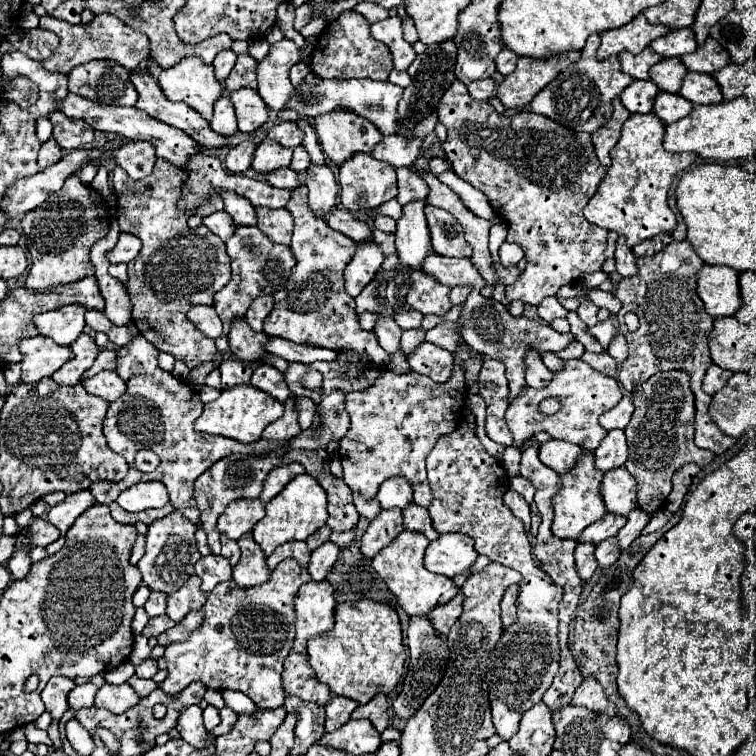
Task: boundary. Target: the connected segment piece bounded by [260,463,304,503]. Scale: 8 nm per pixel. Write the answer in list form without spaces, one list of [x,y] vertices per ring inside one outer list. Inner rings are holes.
[[[288,463],[288,465],[278,465],[272,469],[264,481],[264,491],[260,493],[260,501],[270,501],[276,497],[296,475],[304,473],[304,467],[300,463]]]

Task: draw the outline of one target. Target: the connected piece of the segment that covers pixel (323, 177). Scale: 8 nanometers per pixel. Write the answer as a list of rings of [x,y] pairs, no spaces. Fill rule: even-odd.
[[[310,165],[304,177],[304,185],[308,187],[308,207],[310,211],[324,219],[334,207],[340,185],[328,165]]]

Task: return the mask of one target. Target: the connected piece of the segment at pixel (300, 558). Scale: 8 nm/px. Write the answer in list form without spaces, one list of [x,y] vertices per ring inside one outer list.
[[[290,541],[290,543],[280,545],[280,547],[266,559],[266,565],[268,565],[268,569],[274,569],[280,561],[284,561],[284,559],[288,559],[288,557],[296,559],[302,567],[306,567],[306,565],[310,563],[310,551],[308,551],[306,543],[304,543],[304,541]]]

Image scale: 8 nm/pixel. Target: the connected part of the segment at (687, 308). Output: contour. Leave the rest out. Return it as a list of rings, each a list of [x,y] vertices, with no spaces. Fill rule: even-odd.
[[[672,241],[662,251],[652,257],[638,257],[638,275],[622,279],[614,291],[614,295],[622,301],[622,309],[618,313],[620,331],[628,341],[628,357],[620,365],[618,381],[626,391],[634,391],[640,383],[652,377],[658,371],[684,369],[692,379],[692,391],[696,395],[696,445],[712,451],[714,455],[722,455],[730,449],[736,439],[724,435],[716,423],[708,417],[710,395],[706,395],[700,385],[706,369],[710,367],[710,351],[708,351],[708,335],[712,331],[714,317],[704,311],[704,305],[696,293],[698,271],[704,265],[700,257],[696,257],[694,249],[688,241]],[[634,311],[640,317],[640,327],[636,331],[628,331],[624,323],[624,315]]]

